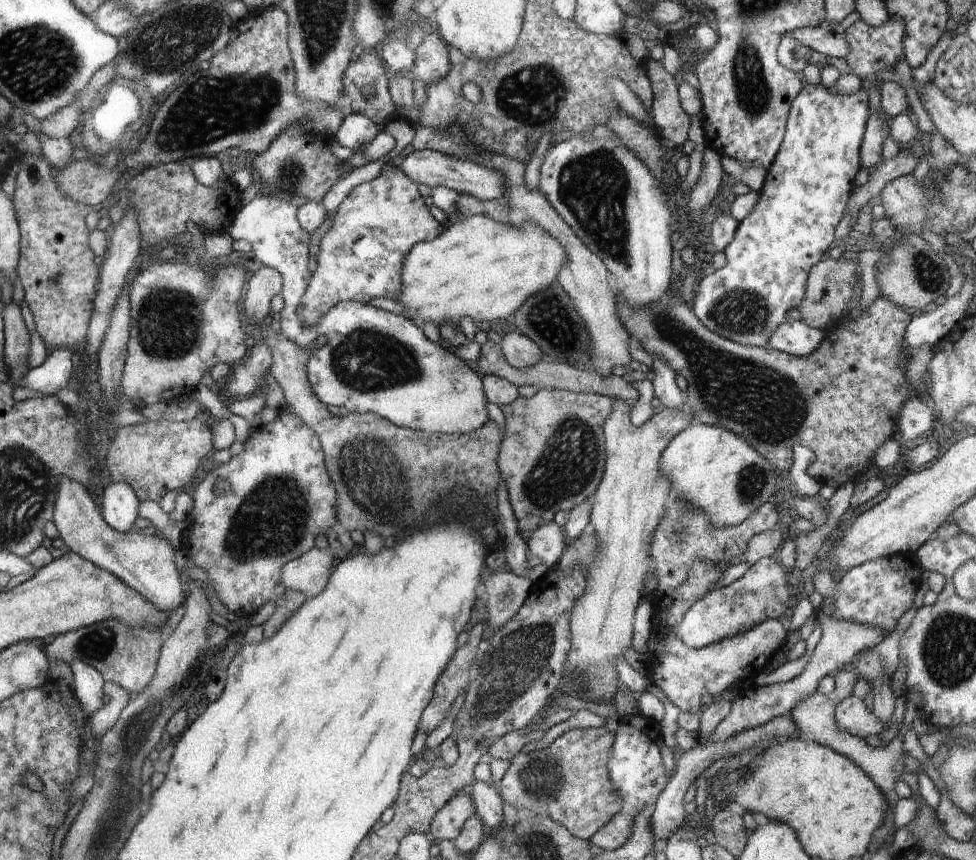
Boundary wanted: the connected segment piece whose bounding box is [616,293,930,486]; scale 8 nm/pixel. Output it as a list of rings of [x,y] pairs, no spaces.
[[[678,293],[670,294],[670,298],[662,296],[662,298],[658,298],[658,302],[650,302],[650,306],[642,306],[642,310],[630,308],[624,301],[624,298],[621,297],[619,297],[616,302],[618,307],[618,318],[620,318],[622,326],[624,326],[626,330],[629,330],[630,336],[634,340],[634,344],[644,348],[646,352],[648,352],[650,356],[654,356],[654,358],[662,357],[662,360],[664,360],[674,372],[677,372],[677,374],[680,374],[681,376],[683,375],[686,382],[688,382],[685,403],[688,404],[690,412],[692,413],[692,416],[694,416],[694,422],[704,424],[704,426],[722,426],[722,428],[726,428],[726,430],[738,434],[738,436],[744,438],[754,450],[757,450],[758,454],[762,454],[762,456],[770,462],[770,466],[772,466],[774,470],[778,468],[779,470],[788,471],[794,462],[794,446],[802,445],[812,450],[815,454],[814,462],[811,462],[808,465],[807,470],[812,478],[818,479],[822,485],[826,484],[826,482],[830,482],[830,480],[838,482],[839,486],[850,481],[855,483],[858,481],[860,474],[873,463],[872,456],[874,456],[874,450],[876,450],[878,446],[882,446],[882,444],[894,434],[894,430],[897,428],[898,416],[900,416],[900,410],[902,410],[902,404],[904,404],[908,398],[914,398],[914,396],[929,401],[929,385],[927,386],[928,389],[924,392],[922,390],[918,391],[918,388],[914,388],[906,377],[906,371],[911,356],[908,356],[906,350],[904,350],[904,334],[909,328],[910,320],[913,318],[913,312],[895,305],[884,297],[879,296],[875,299],[866,310],[862,310],[862,312],[858,314],[858,318],[840,324],[836,330],[828,331],[826,338],[822,340],[822,344],[820,344],[810,356],[806,356],[806,358],[796,358],[796,356],[772,348],[741,345],[714,334],[714,332],[708,330],[708,328],[696,318],[692,309],[686,305],[686,302],[683,301]]]

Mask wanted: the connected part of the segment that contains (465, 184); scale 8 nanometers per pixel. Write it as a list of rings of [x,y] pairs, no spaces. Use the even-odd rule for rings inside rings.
[[[409,148],[399,168],[412,182],[418,185],[426,184],[430,188],[446,186],[446,188],[453,190],[455,193],[474,196],[474,198],[479,198],[484,202],[503,199],[504,182],[502,182],[502,174],[498,174],[496,170],[486,168],[482,164],[474,164],[473,162],[468,162],[468,160],[455,159],[440,151],[428,149],[418,151]]]

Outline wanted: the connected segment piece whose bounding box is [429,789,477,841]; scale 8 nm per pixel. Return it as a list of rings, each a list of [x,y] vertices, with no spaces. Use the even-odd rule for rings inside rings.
[[[460,790],[454,798],[436,812],[430,823],[430,834],[438,840],[453,841],[458,838],[466,820],[477,814],[469,790]]]

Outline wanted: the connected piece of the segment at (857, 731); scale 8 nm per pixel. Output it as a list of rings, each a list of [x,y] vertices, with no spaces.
[[[852,694],[835,706],[835,720],[840,730],[846,730],[858,738],[865,739],[870,734],[880,734],[885,729],[878,717],[866,709],[864,701]]]

